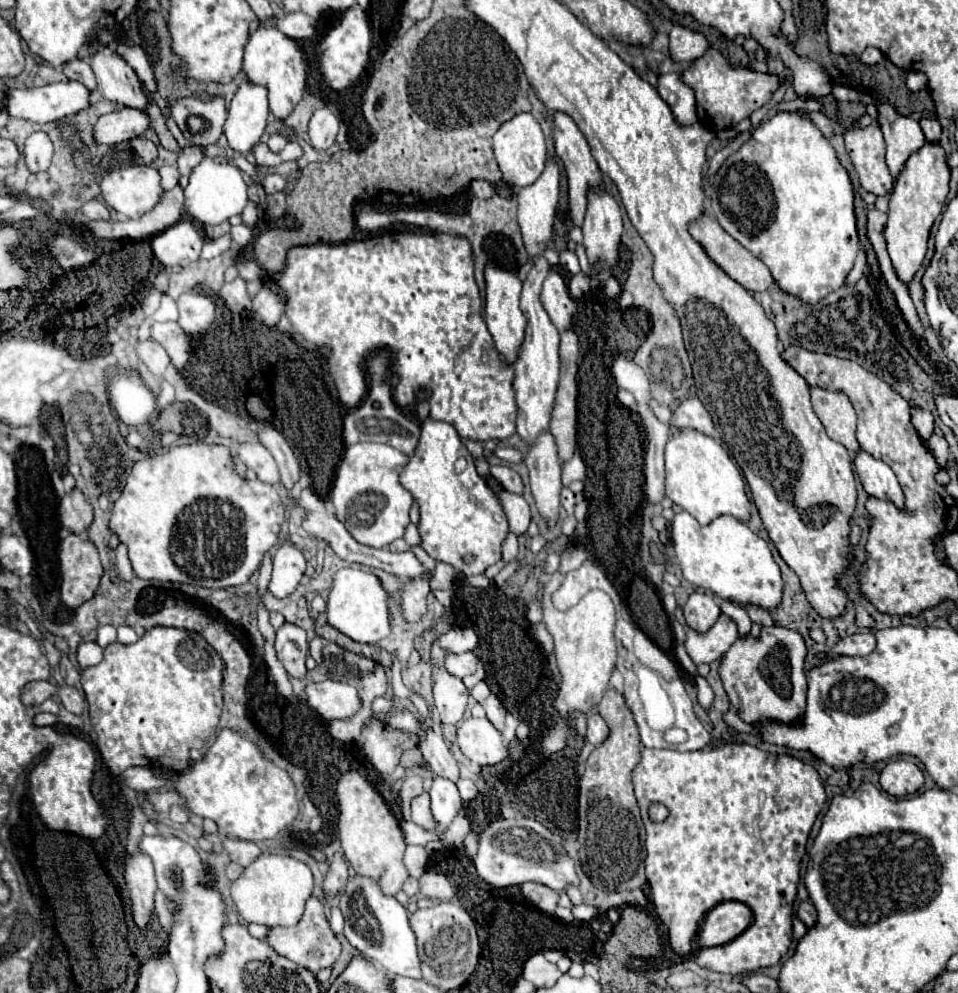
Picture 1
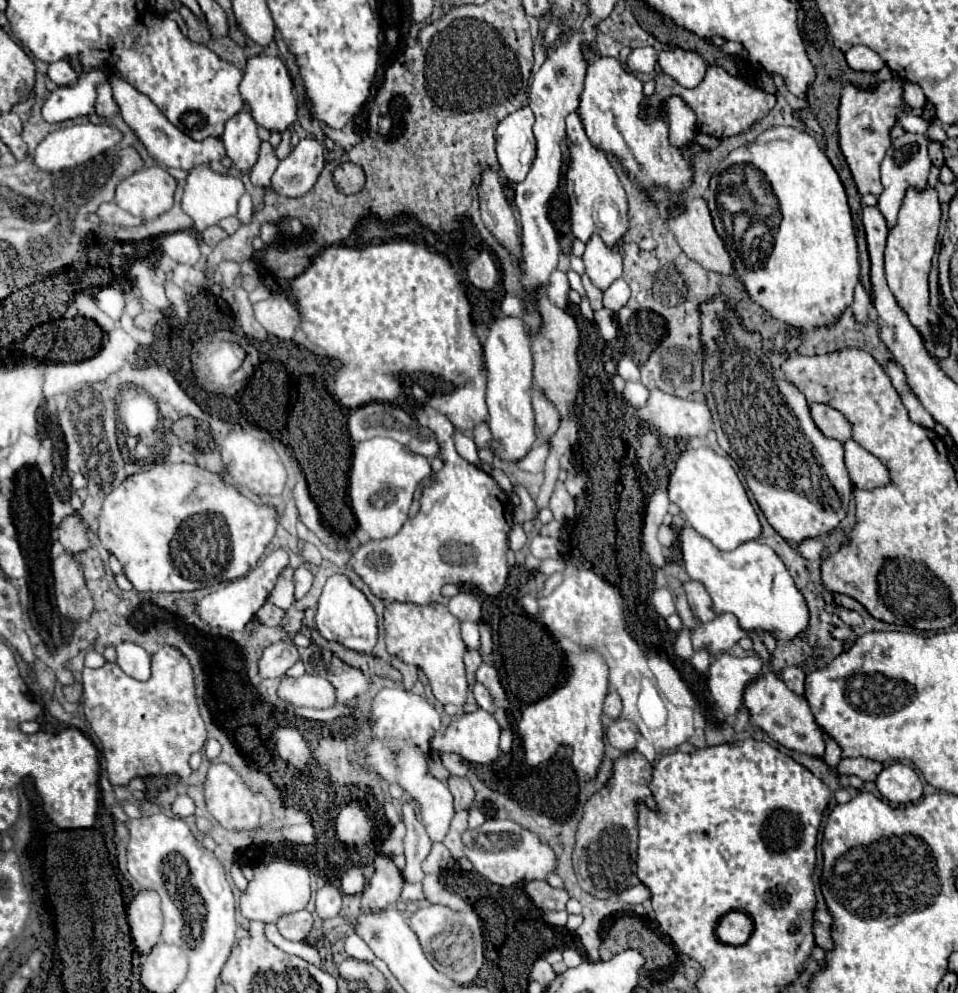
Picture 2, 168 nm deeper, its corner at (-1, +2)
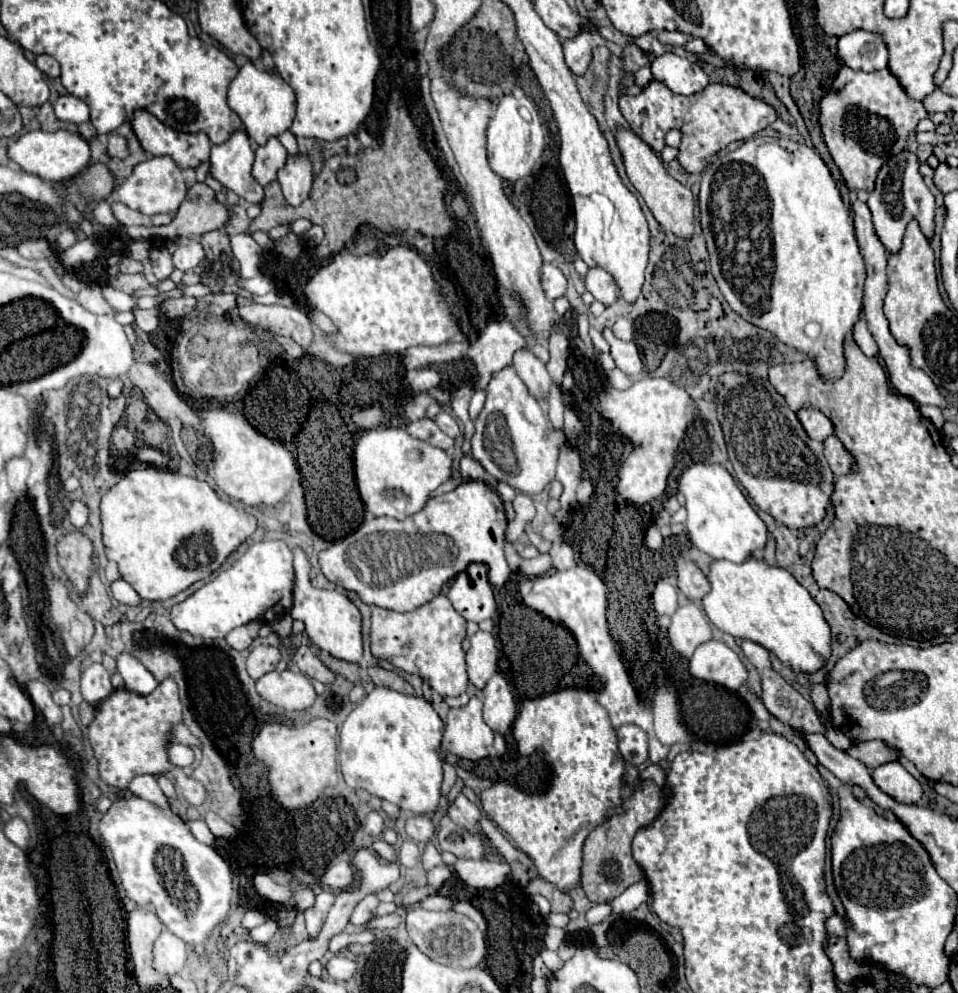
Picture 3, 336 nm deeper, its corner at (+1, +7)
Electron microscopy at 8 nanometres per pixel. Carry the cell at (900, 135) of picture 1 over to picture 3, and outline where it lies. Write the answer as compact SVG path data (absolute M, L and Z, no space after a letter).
M909 150L897 154L887 164L883 164L883 168L879 170L879 176L877 176L877 186L871 192L867 206L873 216L875 234L891 254L899 252L903 232L911 220L917 220L921 224L921 230L927 236L927 240L931 240L935 236L935 198L929 192L929 188L925 186L923 176L919 174L917 156Z

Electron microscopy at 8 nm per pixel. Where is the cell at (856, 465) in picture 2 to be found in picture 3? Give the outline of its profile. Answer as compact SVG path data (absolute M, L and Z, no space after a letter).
M829 436L829 438L823 442L823 446L825 446L825 450L823 450L823 452L825 452L825 458L827 458L829 468L831 468L831 472L833 472L835 476L843 476L843 474L851 472L853 458L851 458L851 454L843 448L843 444L841 444L839 438Z

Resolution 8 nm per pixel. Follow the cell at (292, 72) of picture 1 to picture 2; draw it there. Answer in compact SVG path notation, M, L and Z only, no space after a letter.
M253 55L247 59L243 81L239 85L243 101L249 105L251 115L259 127L283 133L297 119L297 101L293 95L293 81L285 63L273 55Z

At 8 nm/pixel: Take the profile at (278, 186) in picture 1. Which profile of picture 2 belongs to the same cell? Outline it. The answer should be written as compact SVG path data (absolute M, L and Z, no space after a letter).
M305 137L297 143L287 159L273 173L271 187L279 195L303 197L317 181L325 165L325 147L315 137Z

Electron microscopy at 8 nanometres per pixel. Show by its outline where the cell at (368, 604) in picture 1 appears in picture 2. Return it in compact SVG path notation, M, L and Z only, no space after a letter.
M335 573L327 579L323 593L319 597L317 615L315 615L315 627L319 633L329 641L339 641L345 647L359 651L359 653L371 653L377 643L377 613L365 593L357 589L349 577Z

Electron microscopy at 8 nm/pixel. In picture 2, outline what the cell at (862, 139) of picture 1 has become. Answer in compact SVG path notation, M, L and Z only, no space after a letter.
M891 79L885 83L879 83L875 89L863 91L853 85L847 85L841 93L841 107L839 107L839 145L841 151L849 163L849 169L853 173L857 191L861 195L873 193L875 197L881 195L881 175L879 167L885 157L885 151L891 145L889 131L897 121L897 115L903 111L901 107L901 95L903 87L899 79Z

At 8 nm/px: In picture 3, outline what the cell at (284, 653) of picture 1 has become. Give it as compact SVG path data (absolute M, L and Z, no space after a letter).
M265 644L257 646L257 648L249 654L249 658L247 658L247 672L249 672L249 676L251 676L253 680L257 680L257 678L261 678L263 674L273 672L275 666L277 666L277 662L279 662L279 658L281 658L281 650L279 650L279 648L265 646Z

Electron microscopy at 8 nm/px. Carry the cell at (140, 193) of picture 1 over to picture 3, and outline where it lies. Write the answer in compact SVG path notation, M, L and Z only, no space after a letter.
M157 156L157 158L149 158L141 164L137 164L131 172L131 176L117 188L117 200L123 202L125 206L139 210L147 216L153 214L175 214L179 204L185 200L187 194L187 186L185 180L181 176L179 166L173 162L173 158L169 156Z

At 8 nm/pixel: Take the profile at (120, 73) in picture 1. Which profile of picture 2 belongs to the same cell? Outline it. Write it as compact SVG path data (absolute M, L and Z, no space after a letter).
M111 75L109 77L111 89L113 89L113 99L119 105L121 117L123 121L135 131L135 135L141 139L141 143L147 147L149 155L167 167L175 167L175 169L183 169L189 171L195 165L209 165L211 161L221 161L227 157L223 143L217 137L209 137L205 141L193 141L189 135L185 135L183 131L179 131L163 113L161 109L157 109L157 105L153 105L153 101L149 101L149 97L145 97L141 91L133 89L133 85L129 85L129 81L125 81L125 77L121 75Z

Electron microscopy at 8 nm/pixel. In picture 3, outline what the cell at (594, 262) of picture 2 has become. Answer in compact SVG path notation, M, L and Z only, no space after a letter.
M601 268L589 270L587 280L585 280L585 288L593 294L593 298L597 302L605 304L607 308L611 304L615 304L615 300L617 300L617 286L613 282L613 276Z

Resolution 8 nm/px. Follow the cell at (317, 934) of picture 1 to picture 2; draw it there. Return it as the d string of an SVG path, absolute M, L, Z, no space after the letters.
M303 909L291 915L285 915L277 921L277 927L281 931L281 935L289 941L305 941L313 929L313 915Z

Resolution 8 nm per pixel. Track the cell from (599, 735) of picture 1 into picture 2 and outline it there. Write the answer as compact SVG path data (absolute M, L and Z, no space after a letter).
M615 719L615 721L605 729L605 735L607 735L607 741L609 741L613 747L617 747L619 751L623 751L623 753L635 749L637 739L639 739L635 727L633 727L629 721L625 721L625 719Z

